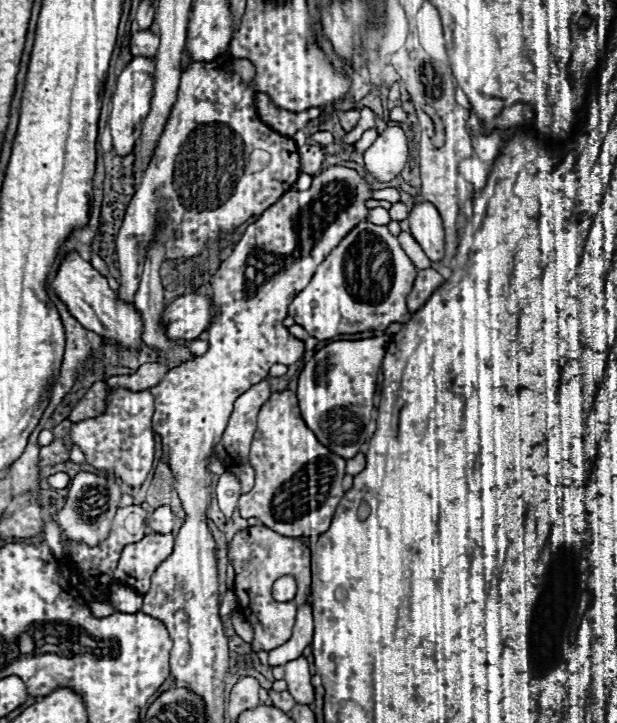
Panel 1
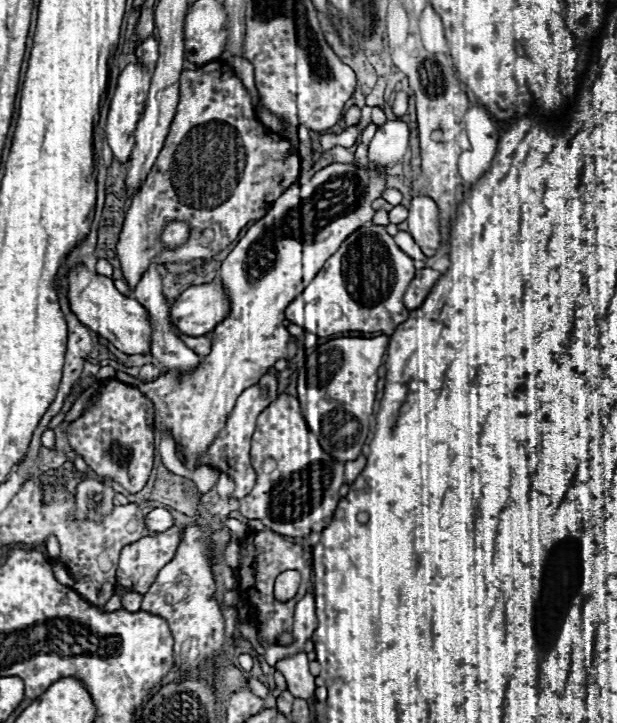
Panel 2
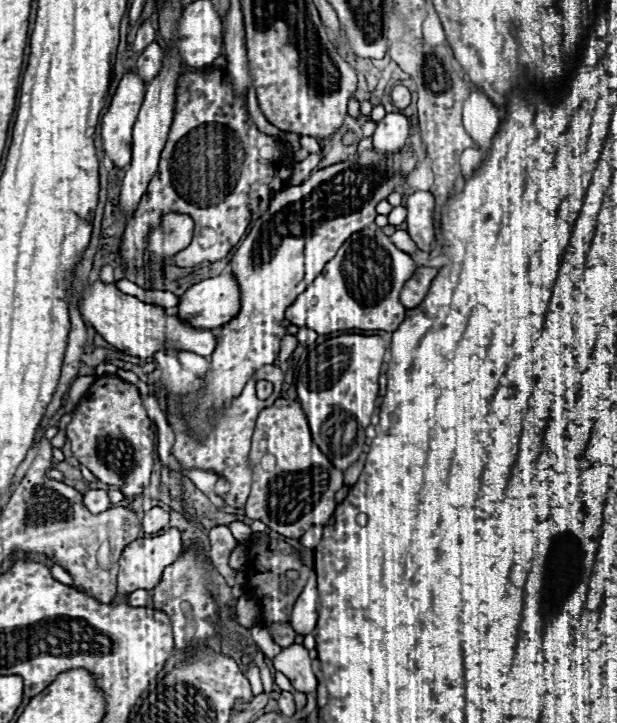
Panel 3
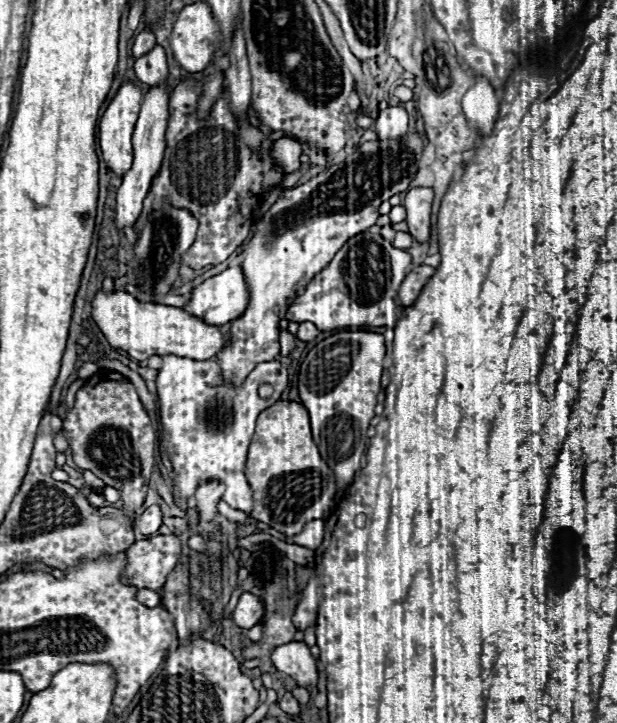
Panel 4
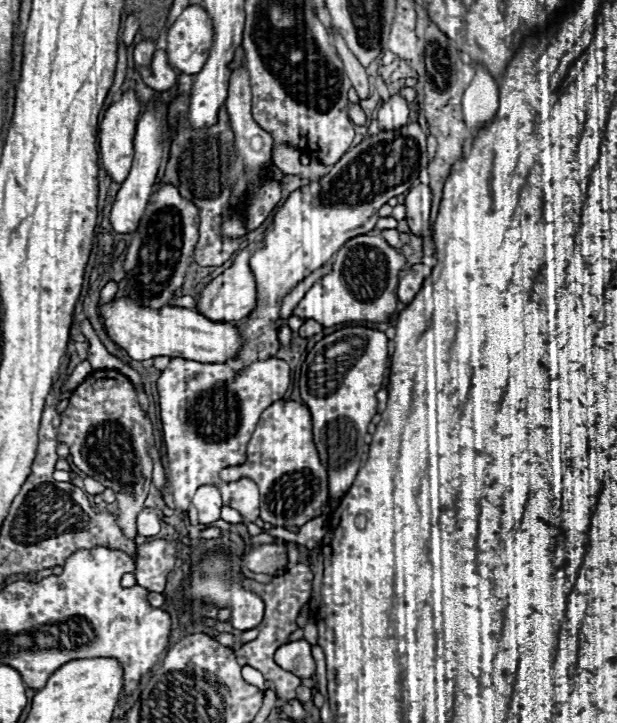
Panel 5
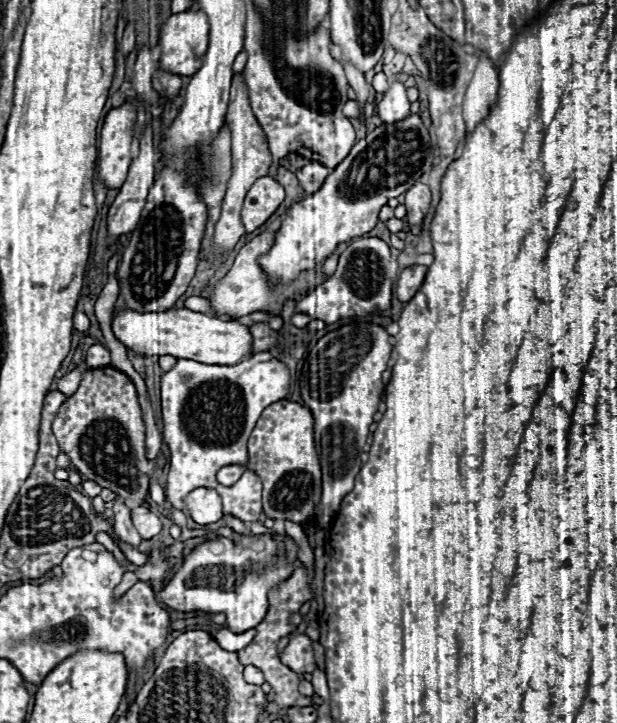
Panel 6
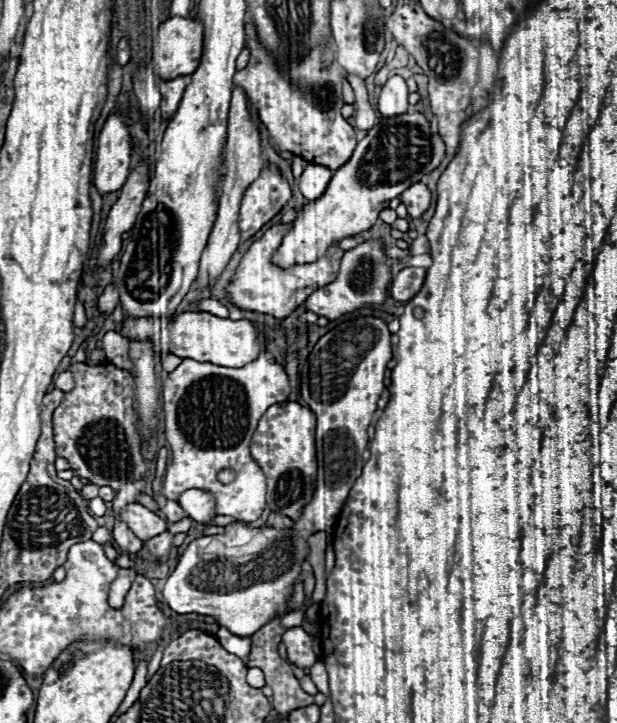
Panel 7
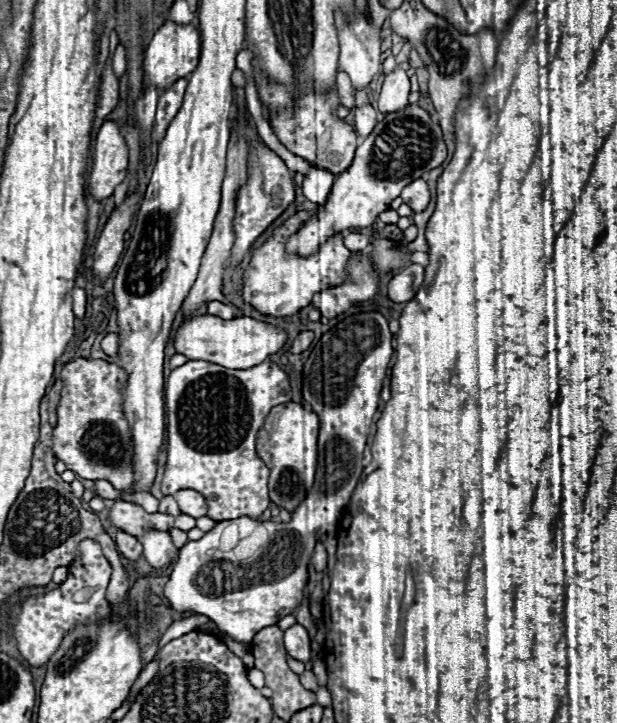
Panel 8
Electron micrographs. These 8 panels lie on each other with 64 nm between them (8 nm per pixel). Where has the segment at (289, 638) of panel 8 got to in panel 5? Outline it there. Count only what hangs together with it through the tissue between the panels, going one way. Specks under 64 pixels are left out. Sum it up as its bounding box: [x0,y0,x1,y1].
[274,638,316,678]

